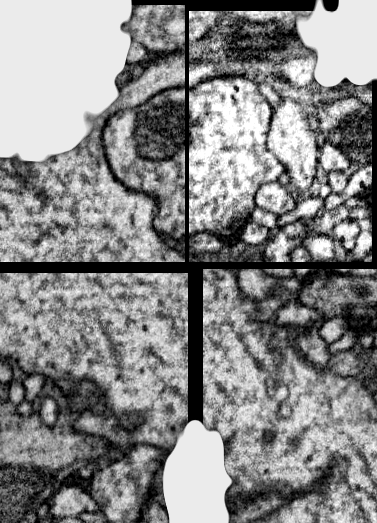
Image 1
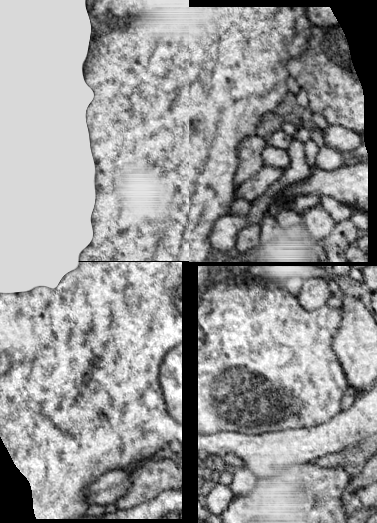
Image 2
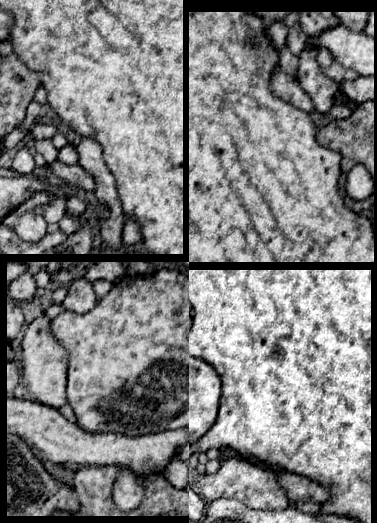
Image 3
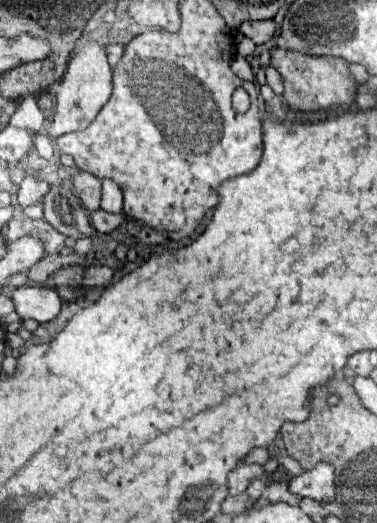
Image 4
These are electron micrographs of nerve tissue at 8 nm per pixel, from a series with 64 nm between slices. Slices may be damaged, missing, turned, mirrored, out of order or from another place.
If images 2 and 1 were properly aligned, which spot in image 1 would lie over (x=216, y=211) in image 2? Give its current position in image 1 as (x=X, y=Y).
(x=260, y=304)

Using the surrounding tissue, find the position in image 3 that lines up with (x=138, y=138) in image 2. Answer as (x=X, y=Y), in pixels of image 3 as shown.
(x=217, y=145)

